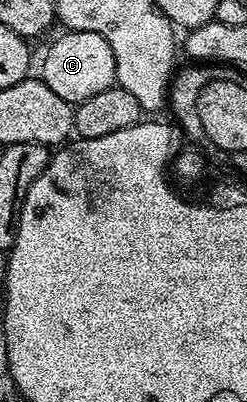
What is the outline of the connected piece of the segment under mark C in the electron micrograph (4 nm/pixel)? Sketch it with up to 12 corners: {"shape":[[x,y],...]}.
{"shape":[[100,34],[51,42],[40,78],[77,106],[115,87],[116,58]]}

